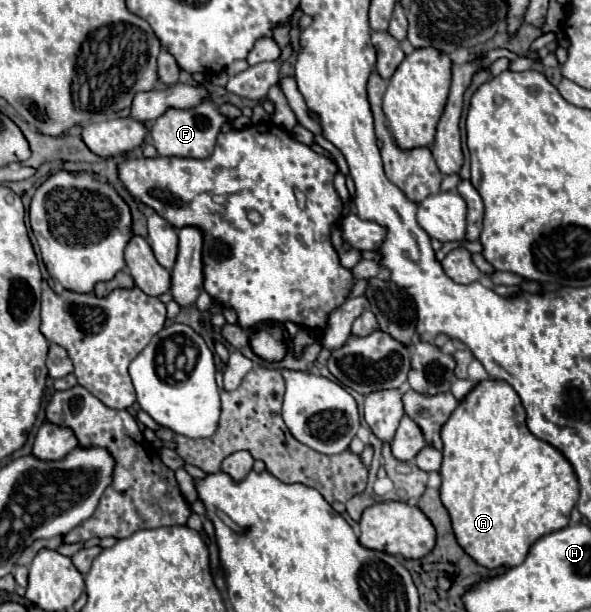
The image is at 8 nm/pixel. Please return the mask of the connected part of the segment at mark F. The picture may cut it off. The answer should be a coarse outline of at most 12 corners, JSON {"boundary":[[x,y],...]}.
{"boundary":[[212,101],[168,109],[150,135],[160,157],[206,159],[226,119]]}

